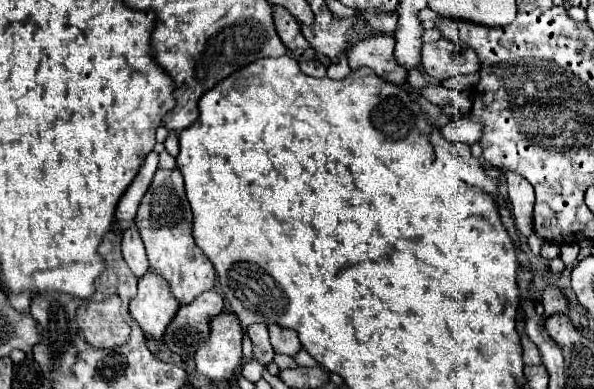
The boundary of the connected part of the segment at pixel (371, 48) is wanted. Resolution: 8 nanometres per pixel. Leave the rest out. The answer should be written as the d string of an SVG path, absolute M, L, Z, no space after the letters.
M352 30L350 38L354 40L354 46L350 48L350 52L346 52L346 56L348 56L352 70L368 66L382 80L396 84L396 86L408 80L408 72L402 66L398 66L394 58L394 38L392 36L384 34L384 36L372 36L368 40L362 40Z

